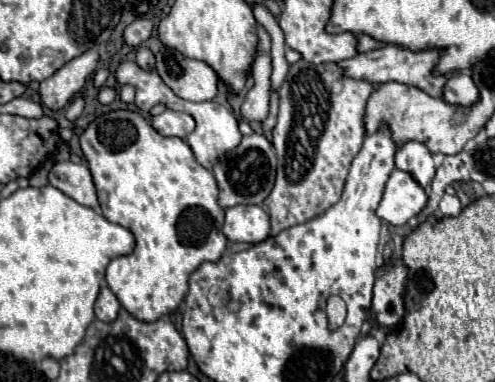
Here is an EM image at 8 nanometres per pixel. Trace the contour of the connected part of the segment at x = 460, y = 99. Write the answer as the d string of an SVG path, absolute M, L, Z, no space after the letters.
M464 69L448 75L445 83L445 101L451 105L473 105L479 101L479 89L473 83L471 69Z

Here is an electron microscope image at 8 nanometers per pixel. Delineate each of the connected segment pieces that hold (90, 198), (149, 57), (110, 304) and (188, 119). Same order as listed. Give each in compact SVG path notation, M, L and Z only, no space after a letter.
M59 161L49 171L49 185L63 191L67 197L75 199L77 203L99 211L95 185L87 165L73 163L73 161Z
M141 47L137 53L137 65L147 71L155 71L155 57L147 47Z
M103 285L101 293L99 293L97 301L95 301L95 317L99 321L115 321L119 309L121 309L121 303L111 293L111 289L107 285Z
M165 109L161 115L155 115L155 117L153 117L153 127L155 127L161 135L185 139L185 137L195 129L195 121L193 121L193 117L187 115L187 113Z

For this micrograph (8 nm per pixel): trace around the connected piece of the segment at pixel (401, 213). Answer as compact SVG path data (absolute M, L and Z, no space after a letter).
M395 169L385 185L383 199L377 207L377 217L389 225L405 225L425 207L425 203L425 189L415 183L409 173Z

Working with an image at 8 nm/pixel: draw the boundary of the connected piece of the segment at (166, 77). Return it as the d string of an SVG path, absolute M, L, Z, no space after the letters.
M165 45L159 47L155 57L159 77L177 97L187 101L211 101L217 95L219 79L209 65L199 61L177 63L177 51Z

